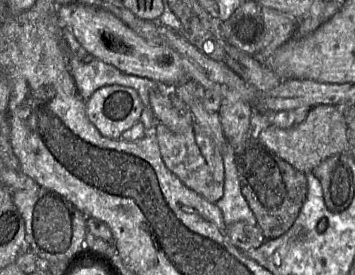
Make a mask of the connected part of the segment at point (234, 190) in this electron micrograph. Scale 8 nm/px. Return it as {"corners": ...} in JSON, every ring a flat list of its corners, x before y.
{"corners":[[227,141,221,154,224,165,223,195,214,204,220,209,226,226,239,221,255,226,257,224,256,218,241,192,234,149]]}

